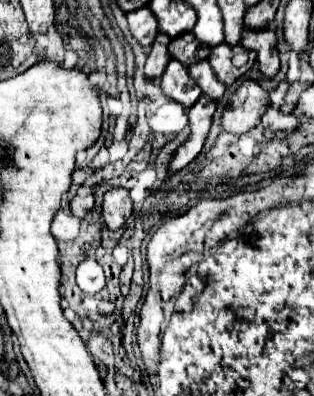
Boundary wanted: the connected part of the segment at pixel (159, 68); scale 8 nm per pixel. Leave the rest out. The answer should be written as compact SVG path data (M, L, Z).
M160 33L152 45L152 51L148 55L148 61L146 61L146 75L156 79L164 73L168 61L170 61L170 55L168 55L168 35L166 33Z

